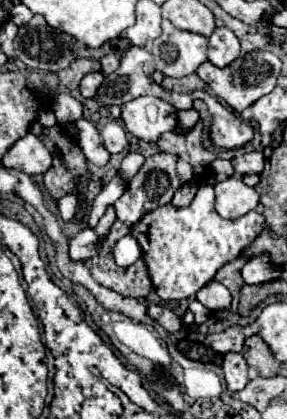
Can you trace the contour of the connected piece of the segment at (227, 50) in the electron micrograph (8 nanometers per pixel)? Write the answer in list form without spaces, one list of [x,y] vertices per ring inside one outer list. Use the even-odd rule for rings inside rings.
[[[216,28],[210,36],[210,44],[208,44],[208,60],[214,66],[228,66],[230,62],[234,62],[240,54],[240,42],[236,38],[236,34],[230,28]]]

